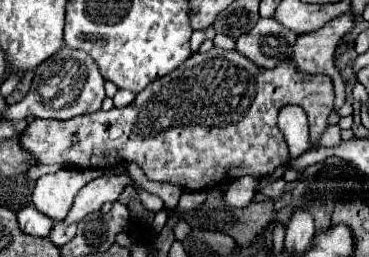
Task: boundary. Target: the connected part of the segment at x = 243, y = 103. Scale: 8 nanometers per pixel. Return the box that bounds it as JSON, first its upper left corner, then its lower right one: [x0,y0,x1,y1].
[19,49,333,191]

